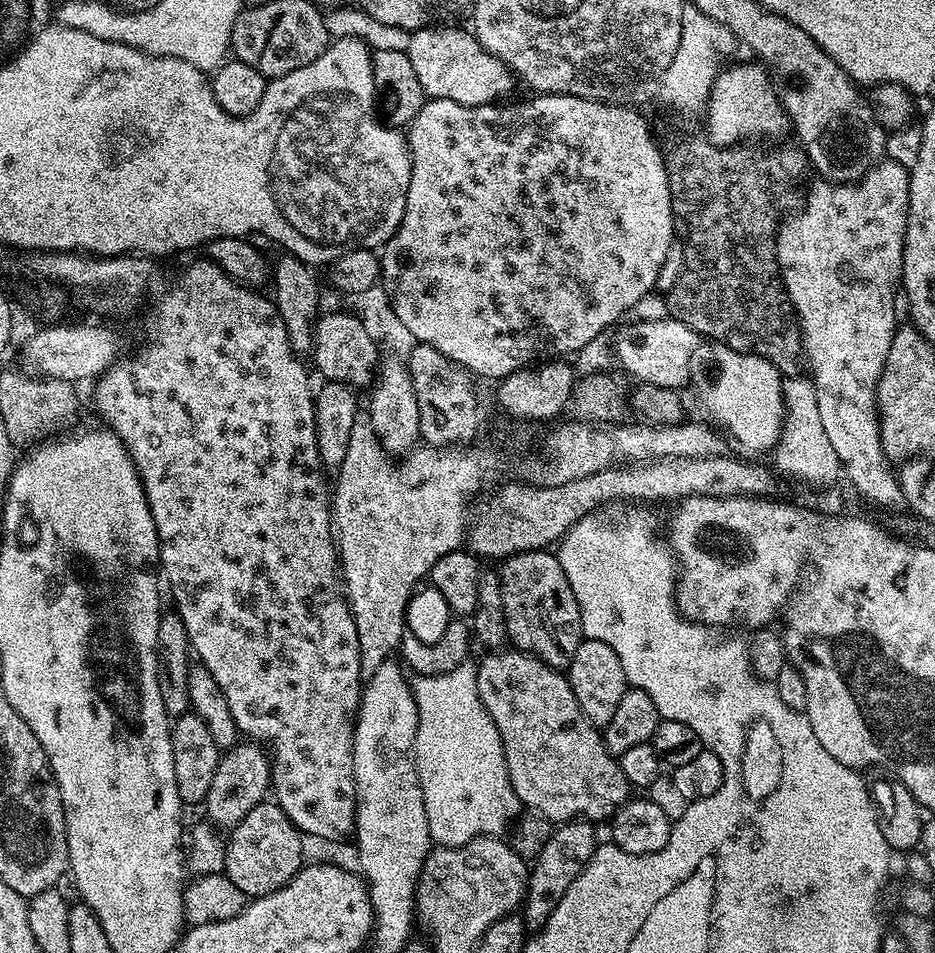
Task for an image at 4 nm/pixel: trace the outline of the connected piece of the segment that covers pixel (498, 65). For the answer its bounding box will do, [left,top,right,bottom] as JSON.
[410,26,514,104]

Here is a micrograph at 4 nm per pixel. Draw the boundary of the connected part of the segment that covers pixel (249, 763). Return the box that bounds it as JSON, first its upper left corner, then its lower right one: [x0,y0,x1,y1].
[204,742,271,829]

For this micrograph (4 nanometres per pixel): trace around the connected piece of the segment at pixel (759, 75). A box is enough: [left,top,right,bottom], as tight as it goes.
[708,63,784,143]

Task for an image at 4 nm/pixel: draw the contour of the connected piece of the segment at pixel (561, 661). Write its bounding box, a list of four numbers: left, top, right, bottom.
[498,550,582,670]

